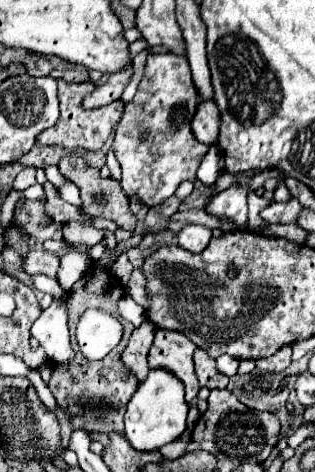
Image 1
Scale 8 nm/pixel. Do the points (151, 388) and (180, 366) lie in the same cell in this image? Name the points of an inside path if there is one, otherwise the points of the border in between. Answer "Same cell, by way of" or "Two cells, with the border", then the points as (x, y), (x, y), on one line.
Two cells, with the border (150, 369), (163, 369), (164, 371), (171, 372), (171, 374), (174, 374), (183, 383), (184, 397), (185, 400), (189, 403)

